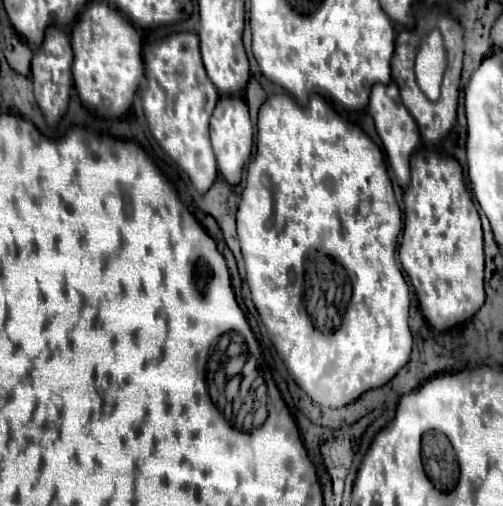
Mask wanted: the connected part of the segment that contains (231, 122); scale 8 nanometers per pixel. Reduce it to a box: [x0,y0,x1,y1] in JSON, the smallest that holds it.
[210,96,254,186]

